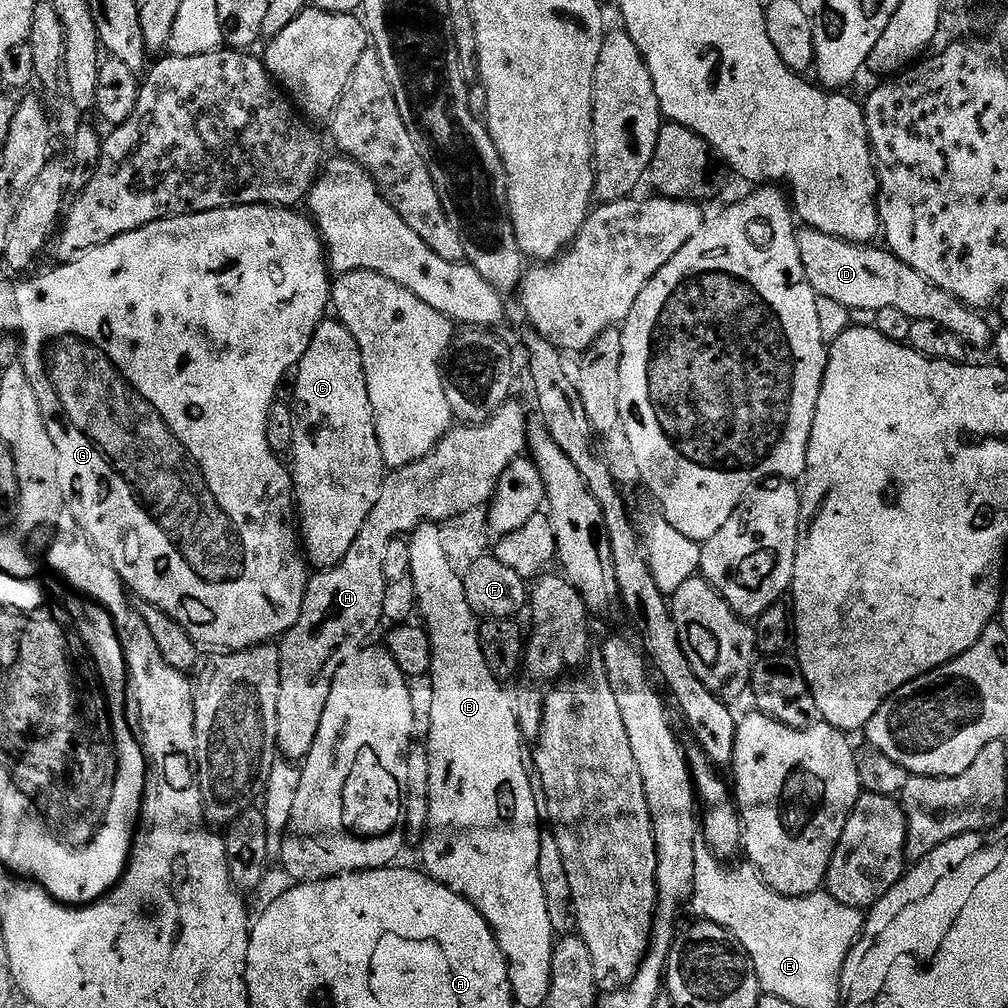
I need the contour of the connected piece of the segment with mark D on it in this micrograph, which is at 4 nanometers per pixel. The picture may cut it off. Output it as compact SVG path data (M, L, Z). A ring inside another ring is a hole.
M805 227L799 233L798 241L802 266L806 270L806 278L817 296L830 298L849 310L857 308L858 311L869 312L869 314L875 314L882 310L902 310L902 314L906 314L913 321L933 320L938 326L953 332L965 346L972 350L973 348L984 348L987 344L989 347L993 343L994 328L991 328L980 317L983 315L977 309L969 308L962 301L954 299L946 290L934 286L926 278L922 278L922 274L918 274L918 270L910 270L910 266L906 266L906 262L902 262L883 247L880 247L880 249L876 248L877 246L850 244L836 236L827 236L821 232L815 232L810 227Z

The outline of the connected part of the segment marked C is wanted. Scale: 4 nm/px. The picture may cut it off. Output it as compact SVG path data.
M336 318L325 319L323 324L318 325L314 338L308 341L308 349L304 351L304 357L301 358L298 367L295 369L295 374L298 378L298 386L296 387L296 399L294 401L294 440L290 453L290 461L292 460L290 471L294 489L294 504L298 509L298 532L302 537L302 551L307 563L313 569L327 570L339 566L342 558L346 558L346 550L350 550L350 546L354 546L354 538L358 538L358 530L362 530L362 522L366 522L374 502L378 502L378 494L380 493L380 487L384 484L386 469L382 458L382 450L378 446L378 434L376 433L376 423L372 417L370 394L368 393L366 374L362 366L362 354L354 334L350 334L347 326L341 324L339 319Z

